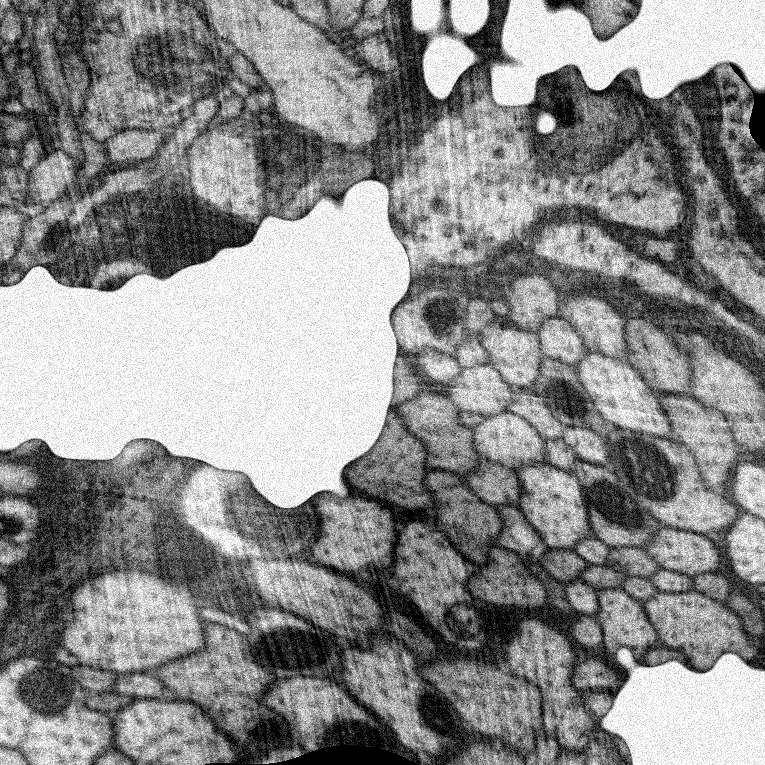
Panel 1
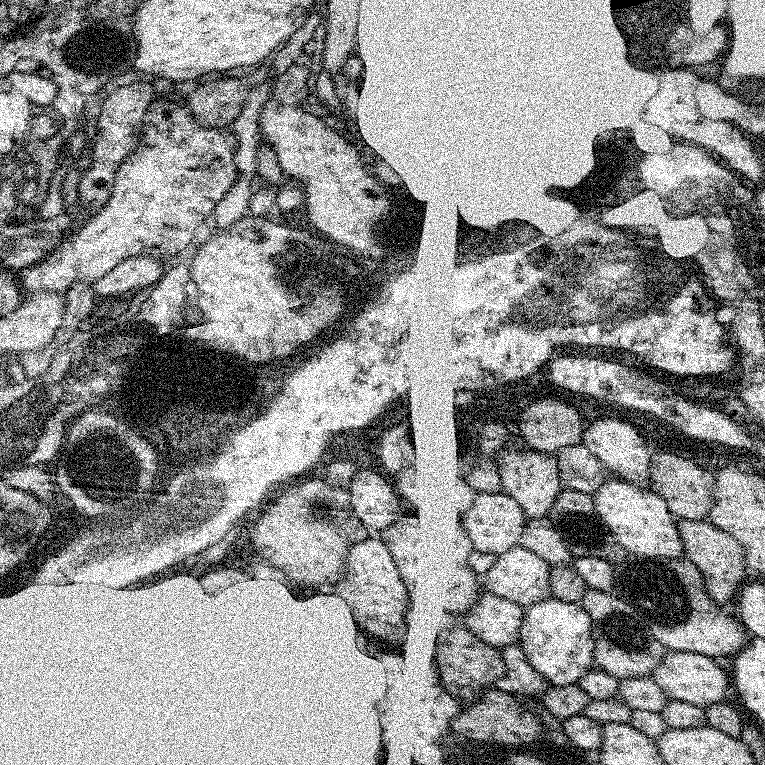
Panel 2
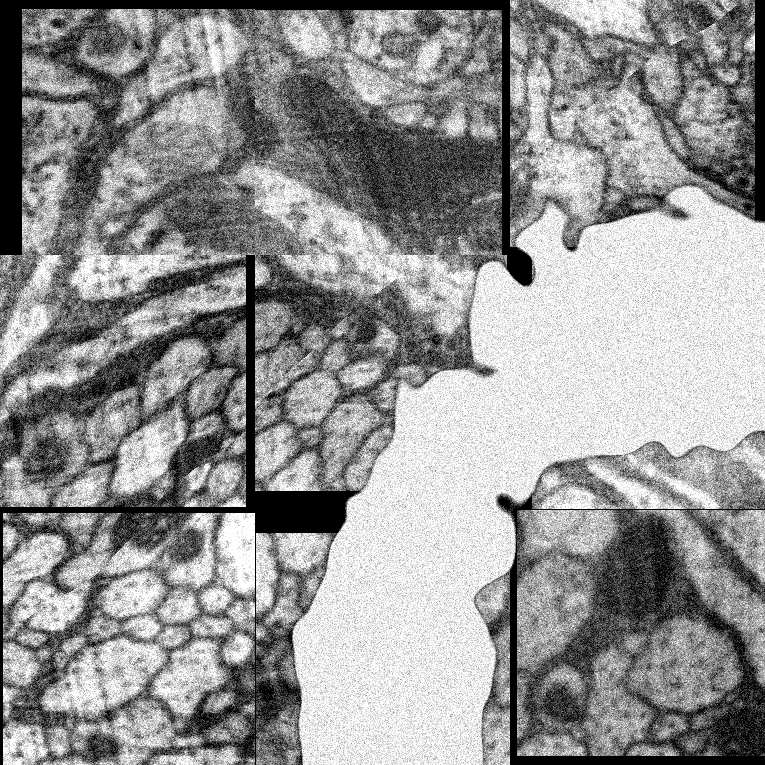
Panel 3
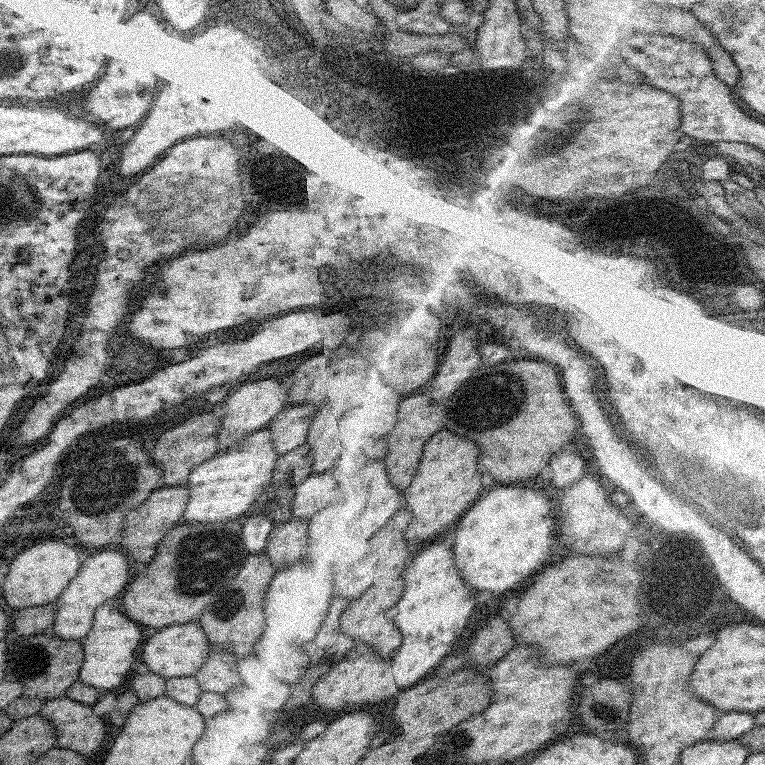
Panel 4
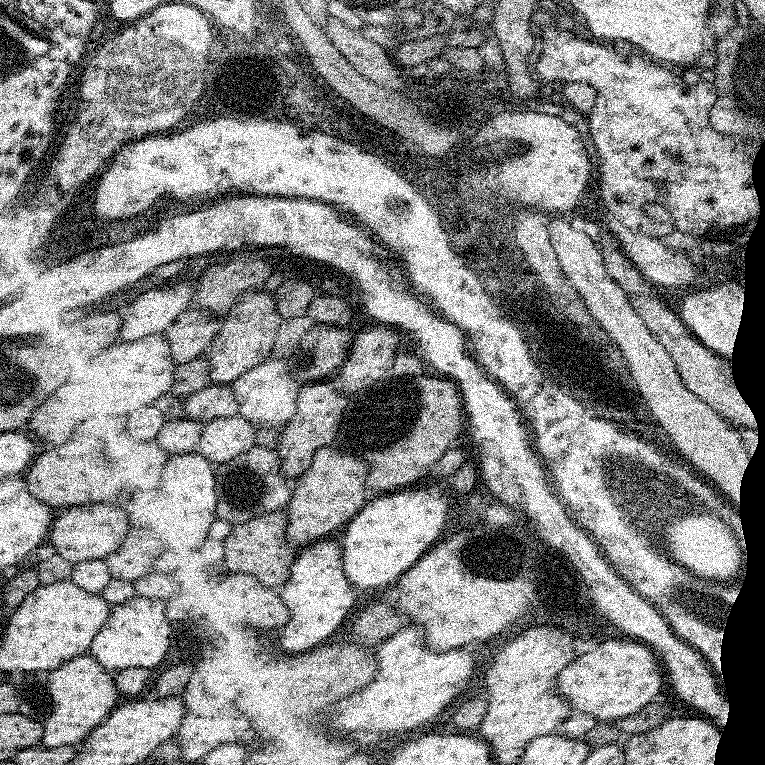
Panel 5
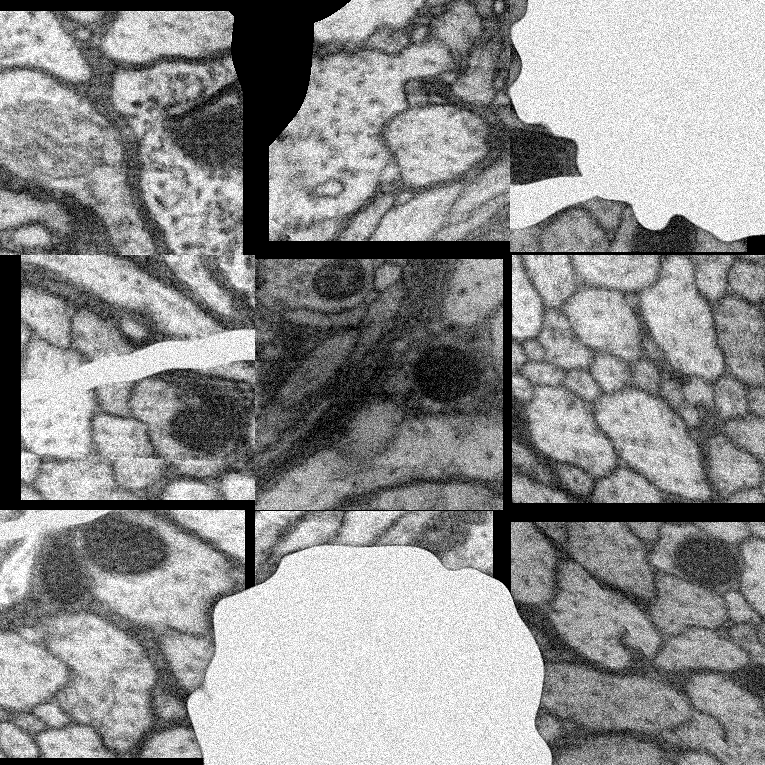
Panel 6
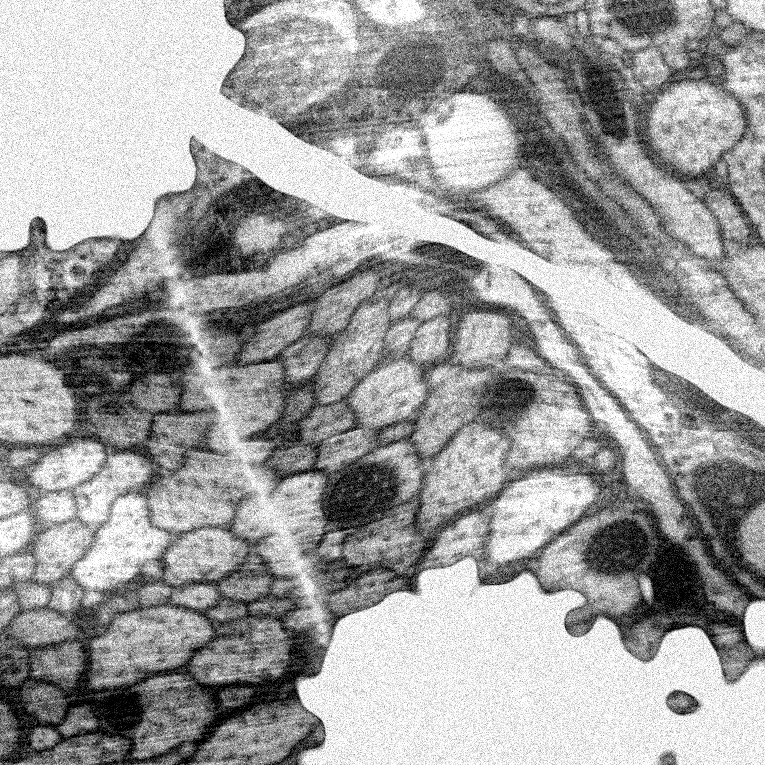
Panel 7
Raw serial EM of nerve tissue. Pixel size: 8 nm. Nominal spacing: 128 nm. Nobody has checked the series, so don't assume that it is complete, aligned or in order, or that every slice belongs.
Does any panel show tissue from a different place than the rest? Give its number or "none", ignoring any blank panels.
none

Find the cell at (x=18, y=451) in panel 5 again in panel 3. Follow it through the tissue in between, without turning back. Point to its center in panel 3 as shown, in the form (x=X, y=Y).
(x=37, y=558)

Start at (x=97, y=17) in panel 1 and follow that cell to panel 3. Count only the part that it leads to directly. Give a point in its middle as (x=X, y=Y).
(x=611, y=111)

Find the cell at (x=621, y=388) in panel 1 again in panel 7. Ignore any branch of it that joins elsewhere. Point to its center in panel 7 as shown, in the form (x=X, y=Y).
(x=237, y=402)

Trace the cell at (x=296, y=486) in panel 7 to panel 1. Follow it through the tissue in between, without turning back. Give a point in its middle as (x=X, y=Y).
(x=552, y=503)

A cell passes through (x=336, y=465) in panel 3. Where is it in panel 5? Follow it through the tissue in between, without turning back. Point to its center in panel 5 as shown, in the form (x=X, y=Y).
(x=320, y=414)

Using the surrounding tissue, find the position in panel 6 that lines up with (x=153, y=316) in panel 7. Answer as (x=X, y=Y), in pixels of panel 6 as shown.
(x=152, y=282)

